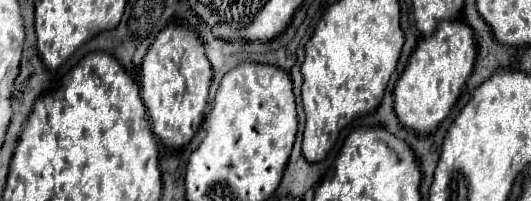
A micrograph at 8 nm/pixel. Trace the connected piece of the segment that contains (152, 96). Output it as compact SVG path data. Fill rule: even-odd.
M169 24L151 44L141 66L141 98L147 106L155 136L173 150L185 148L197 134L207 108L213 70L199 36L185 26Z

